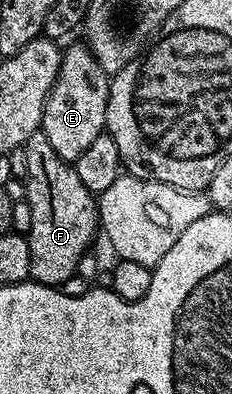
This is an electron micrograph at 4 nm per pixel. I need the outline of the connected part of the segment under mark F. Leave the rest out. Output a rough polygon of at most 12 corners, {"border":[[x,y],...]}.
{"border":[[29,137],[29,278],[60,287],[98,237],[97,198]]}

